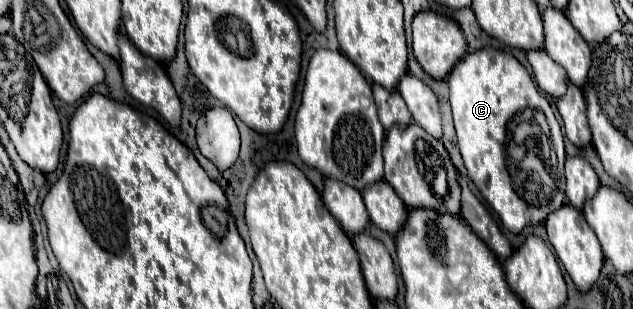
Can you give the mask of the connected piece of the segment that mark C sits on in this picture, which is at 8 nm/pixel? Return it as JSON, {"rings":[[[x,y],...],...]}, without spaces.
{"rings":[[[493,47],[479,49],[475,53],[465,55],[457,67],[449,73],[447,79],[451,87],[451,111],[453,111],[453,123],[457,131],[457,147],[463,157],[465,169],[469,179],[477,185],[483,199],[489,203],[489,207],[497,213],[501,225],[511,233],[521,233],[523,227],[531,223],[527,215],[527,203],[523,203],[521,197],[511,187],[511,177],[507,173],[505,165],[505,135],[507,135],[507,123],[509,119],[529,107],[529,109],[541,109],[549,123],[549,139],[553,141],[553,147],[557,151],[559,169],[565,161],[565,147],[563,147],[563,133],[555,119],[555,113],[549,105],[549,101],[539,93],[537,85],[533,83],[527,69],[509,53]]]}

